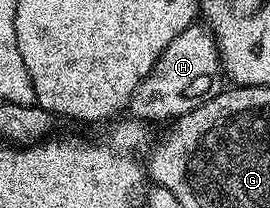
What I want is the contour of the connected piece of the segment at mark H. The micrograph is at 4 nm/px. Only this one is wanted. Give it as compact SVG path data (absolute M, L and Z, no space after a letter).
M195 22L183 30L183 34L171 38L167 50L159 54L155 66L151 66L151 74L135 86L135 94L131 94L127 112L132 119L142 122L149 120L166 120L172 122L177 117L187 114L205 104L213 96L223 90L223 69L221 57L217 55L217 44L213 34L204 23Z

